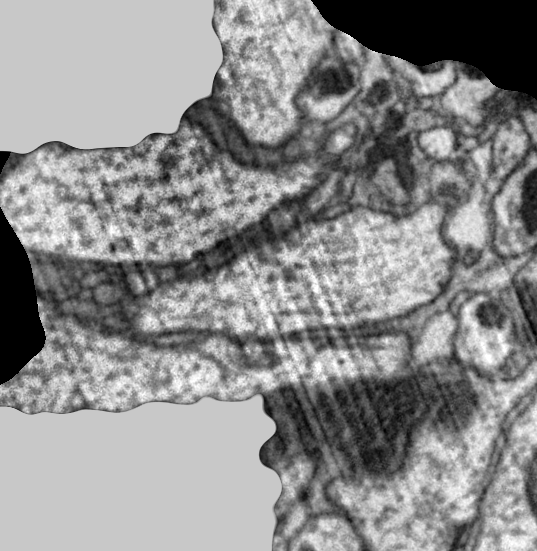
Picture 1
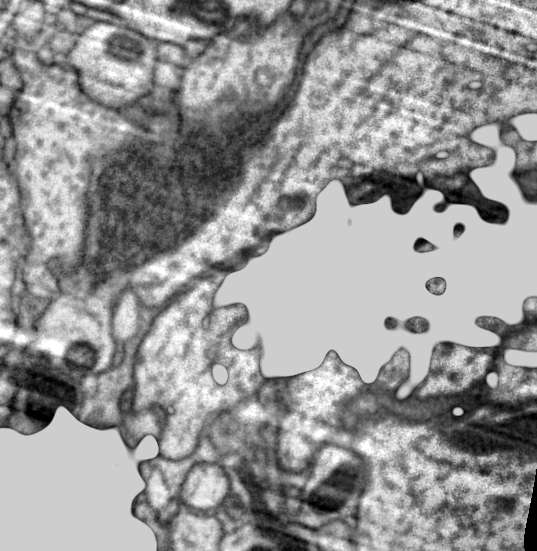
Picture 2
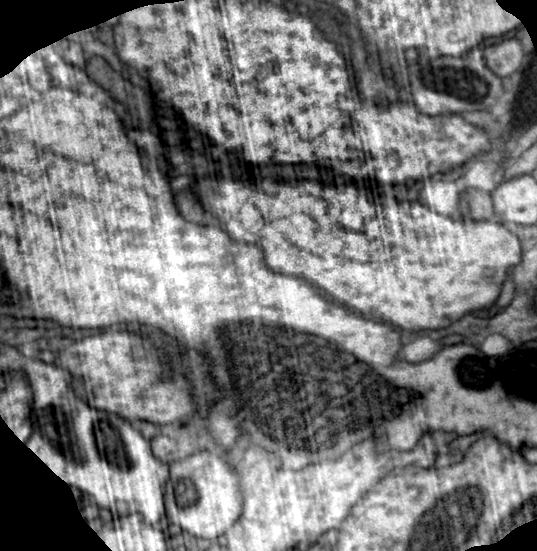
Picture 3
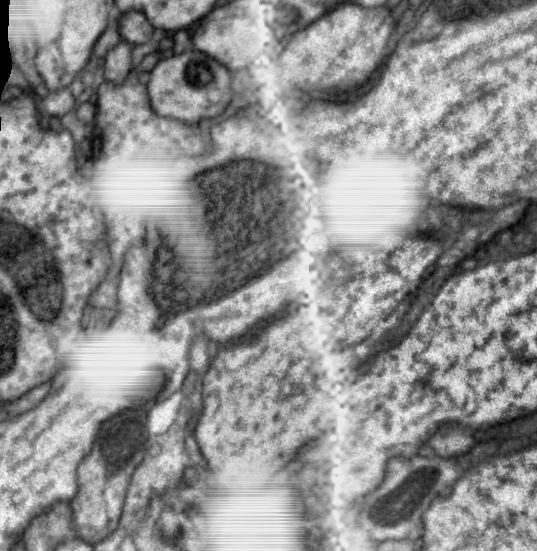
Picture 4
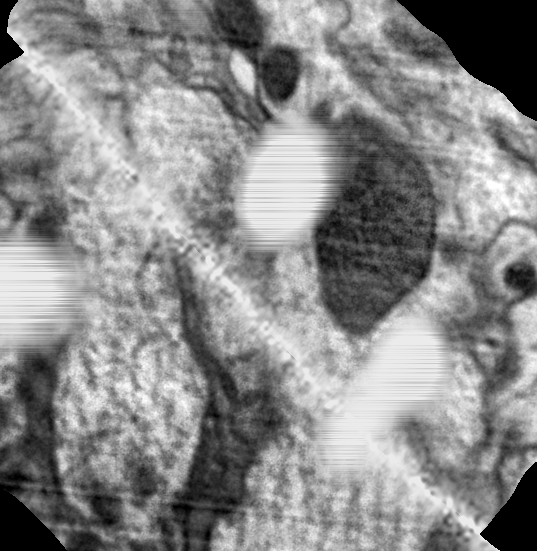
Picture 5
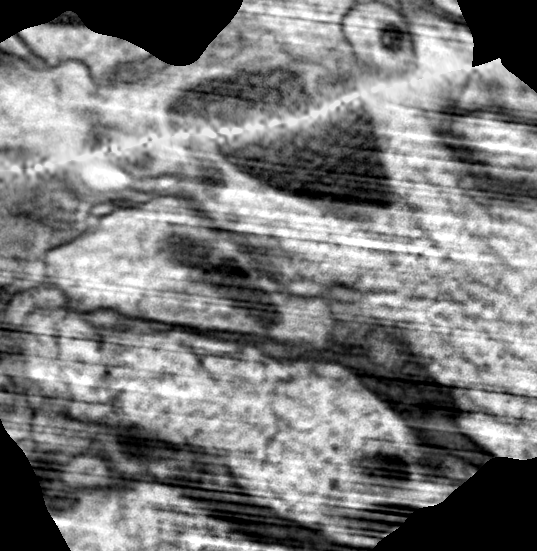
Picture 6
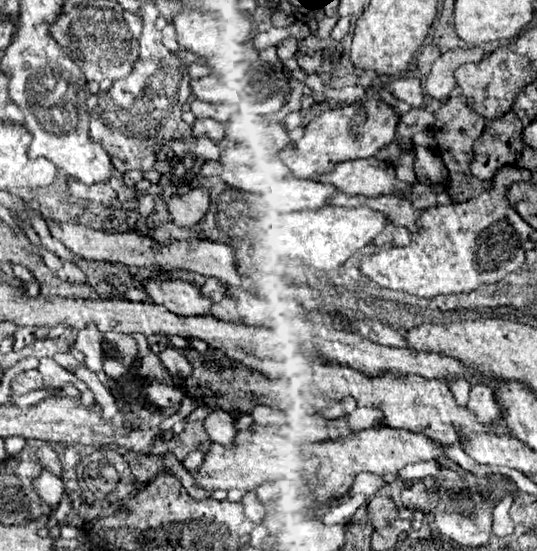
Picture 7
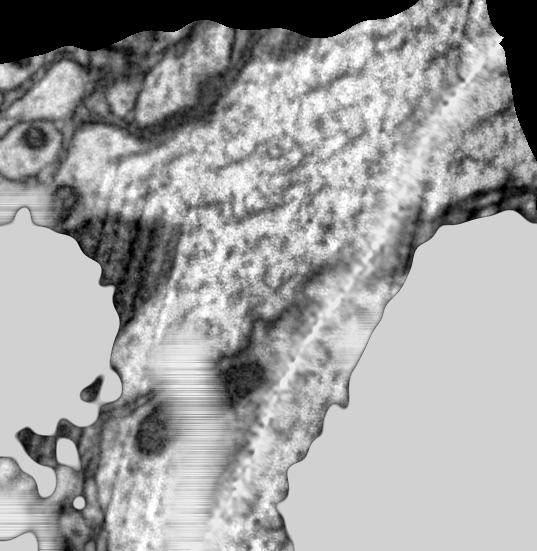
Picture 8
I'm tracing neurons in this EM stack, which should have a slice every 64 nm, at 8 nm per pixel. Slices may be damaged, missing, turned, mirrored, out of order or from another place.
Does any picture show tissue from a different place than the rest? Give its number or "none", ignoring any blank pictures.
7

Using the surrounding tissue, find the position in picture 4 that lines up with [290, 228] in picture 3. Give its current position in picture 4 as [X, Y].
[366, 283]

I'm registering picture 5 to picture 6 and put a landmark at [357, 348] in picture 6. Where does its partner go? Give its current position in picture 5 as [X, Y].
[233, 391]

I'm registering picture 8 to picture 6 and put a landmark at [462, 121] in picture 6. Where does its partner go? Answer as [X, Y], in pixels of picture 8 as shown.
[138, 125]

